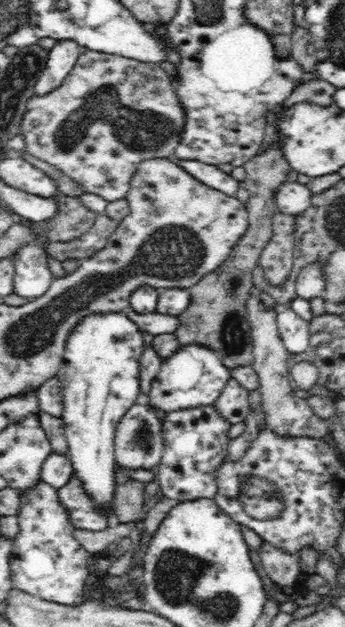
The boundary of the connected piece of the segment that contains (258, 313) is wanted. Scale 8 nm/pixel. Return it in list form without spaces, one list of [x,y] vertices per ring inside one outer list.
[[[263,291],[251,293],[246,303],[246,320],[251,326],[253,342],[251,366],[258,375],[258,391],[262,397],[261,408],[265,412],[264,427],[279,437],[323,438],[329,433],[327,419],[319,418],[291,386],[287,365],[290,351],[287,351],[278,332],[276,304],[275,300]]]

